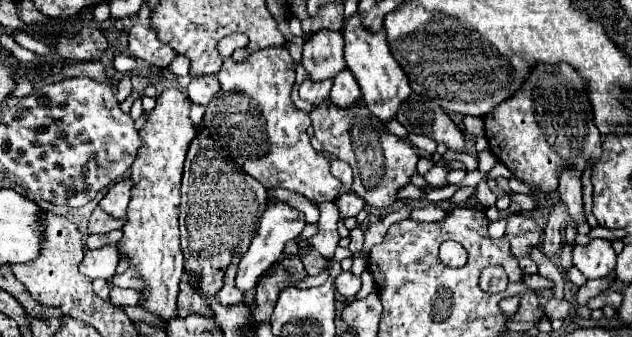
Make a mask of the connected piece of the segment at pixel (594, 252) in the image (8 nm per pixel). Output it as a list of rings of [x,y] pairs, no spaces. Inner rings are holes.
[[[591,239],[587,245],[575,245],[573,265],[587,279],[607,277],[615,269],[615,251],[605,239]]]

